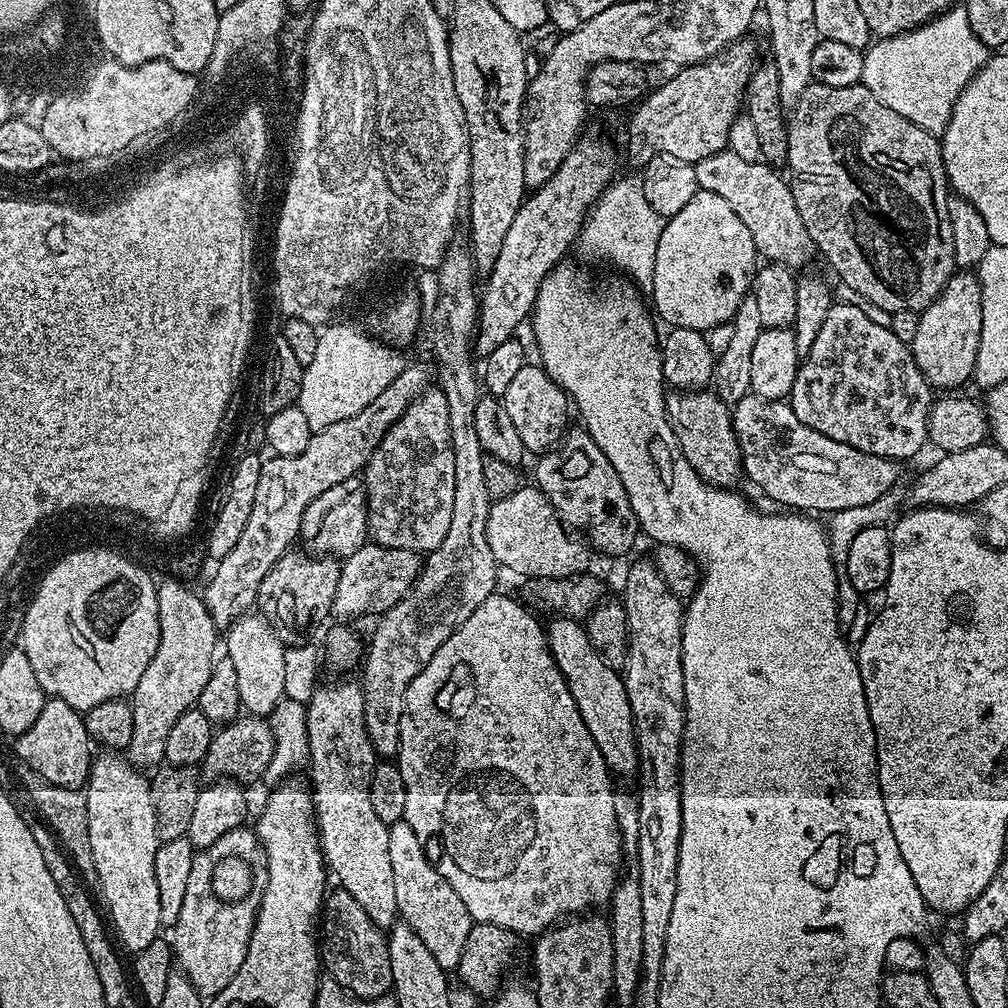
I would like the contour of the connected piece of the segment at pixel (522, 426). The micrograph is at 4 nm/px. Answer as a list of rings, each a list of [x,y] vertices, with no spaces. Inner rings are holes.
[[[525,362],[522,370],[518,370],[518,375],[511,380],[502,399],[506,414],[510,414],[510,419],[518,430],[518,438],[522,438],[525,453],[544,454],[560,443],[569,427],[570,401],[564,389],[548,377],[548,373],[539,363]]]

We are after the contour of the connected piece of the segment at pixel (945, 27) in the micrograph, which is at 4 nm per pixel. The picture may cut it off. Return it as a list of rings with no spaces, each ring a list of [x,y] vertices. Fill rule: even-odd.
[[[963,6],[948,9],[921,28],[897,36],[885,36],[869,43],[864,52],[862,83],[894,114],[910,118],[914,126],[933,134],[943,134],[950,122],[954,102],[990,58],[990,50],[970,30]]]

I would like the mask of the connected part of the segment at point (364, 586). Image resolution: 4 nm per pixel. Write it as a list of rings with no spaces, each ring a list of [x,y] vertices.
[[[365,542],[341,563],[332,612],[340,616],[383,616],[412,589],[420,576],[421,567],[421,553],[414,550],[394,550],[375,542]]]

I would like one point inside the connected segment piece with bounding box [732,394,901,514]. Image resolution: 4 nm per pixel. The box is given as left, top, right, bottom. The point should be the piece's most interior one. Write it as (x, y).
(795, 465)

